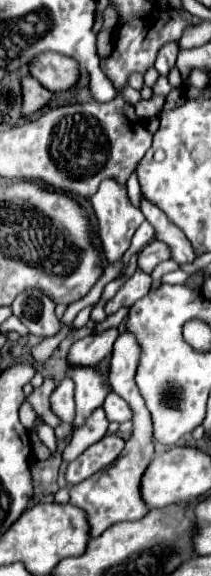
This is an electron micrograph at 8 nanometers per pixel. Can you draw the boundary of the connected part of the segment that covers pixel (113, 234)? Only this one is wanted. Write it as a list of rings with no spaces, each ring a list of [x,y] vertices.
[[[105,179],[99,185],[99,191],[91,197],[91,205],[95,209],[95,217],[97,217],[97,225],[99,225],[99,239],[101,239],[103,255],[107,257],[109,263],[113,263],[113,261],[121,259],[121,255],[129,249],[131,237],[137,231],[137,227],[145,221],[145,217],[143,217],[141,209],[131,203],[131,199],[127,195],[127,187],[123,187],[115,179]]]

